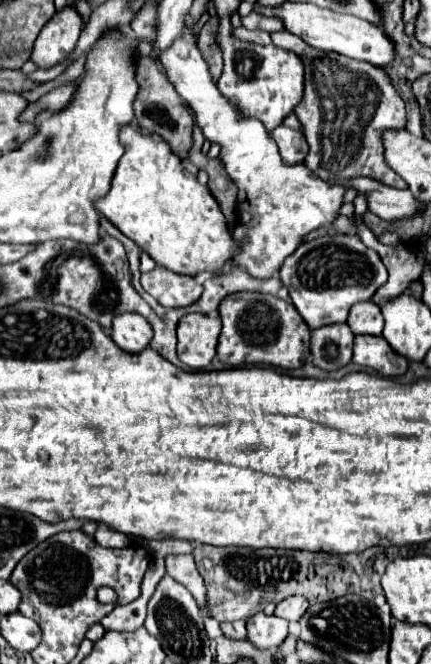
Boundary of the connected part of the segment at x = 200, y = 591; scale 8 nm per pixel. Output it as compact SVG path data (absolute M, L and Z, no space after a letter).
M168 555L166 557L166 573L176 579L178 583L182 583L196 599L196 603L200 605L200 611L204 613L206 605L204 605L204 581L196 569L194 557L192 555Z

